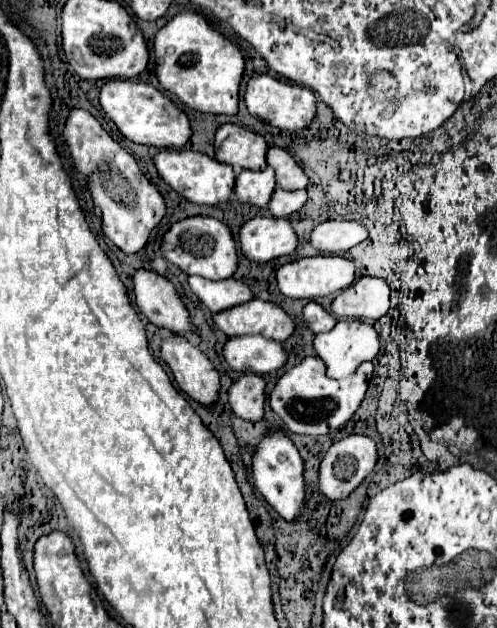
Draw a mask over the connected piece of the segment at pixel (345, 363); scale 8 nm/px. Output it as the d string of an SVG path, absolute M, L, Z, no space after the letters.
M338 321L338 325L332 331L318 333L314 337L314 351L318 357L326 363L328 377L342 379L356 371L356 367L364 361L372 361L380 351L380 337L374 331L374 327L362 323L362 321Z

